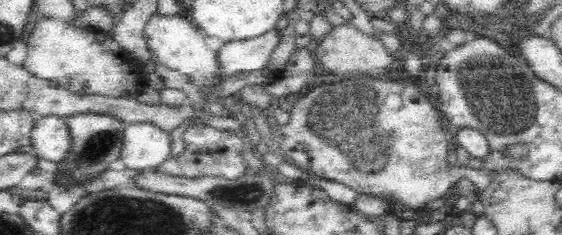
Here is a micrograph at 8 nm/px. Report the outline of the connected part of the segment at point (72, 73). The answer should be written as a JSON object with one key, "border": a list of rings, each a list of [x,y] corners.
{"border":[[[43,16],[35,24],[28,41],[27,57],[22,67],[33,76],[46,80],[55,88],[80,95],[103,95],[135,99],[147,86],[141,63],[123,51],[107,32],[85,28],[77,21],[67,22]]]}

